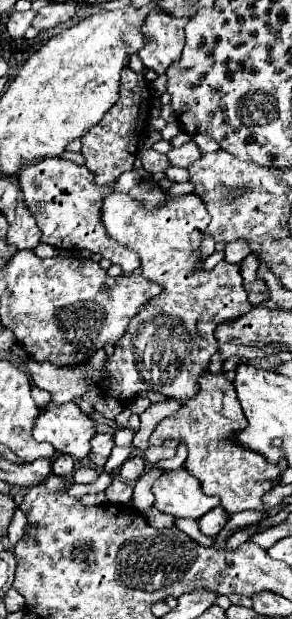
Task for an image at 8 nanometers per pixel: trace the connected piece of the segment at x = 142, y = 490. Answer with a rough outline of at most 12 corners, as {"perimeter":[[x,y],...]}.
{"perimeter":[[150,467],[134,487],[136,509],[146,511],[154,505],[152,483],[164,469]]}

